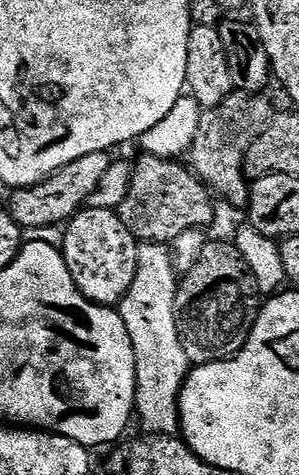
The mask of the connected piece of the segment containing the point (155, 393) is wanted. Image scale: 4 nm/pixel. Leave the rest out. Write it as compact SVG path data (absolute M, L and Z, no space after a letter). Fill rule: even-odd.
M150 249L146 256L141 256L136 270L133 272L130 287L126 290L120 303L116 307L116 315L126 333L130 354L132 356L132 379L136 384L132 399L136 404L136 415L143 419L150 427L170 427L176 423L176 404L178 393L182 388L182 381L188 374L188 360L178 343L178 334L174 328L174 292L176 279L166 275L162 266L167 265L168 259L161 250Z

